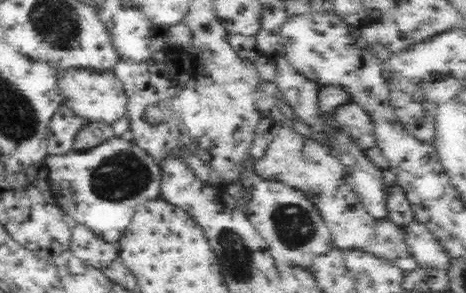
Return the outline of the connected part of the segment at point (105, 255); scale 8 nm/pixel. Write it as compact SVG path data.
M81 224L73 227L69 247L76 257L96 268L107 267L117 259L117 247L113 243L107 243Z

